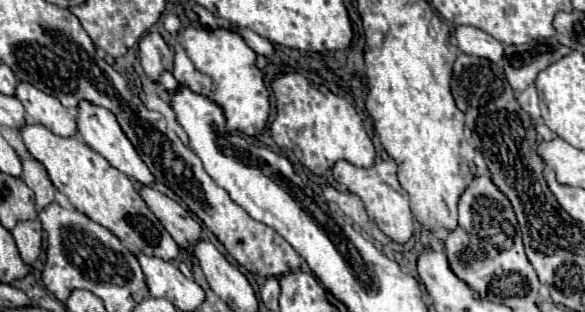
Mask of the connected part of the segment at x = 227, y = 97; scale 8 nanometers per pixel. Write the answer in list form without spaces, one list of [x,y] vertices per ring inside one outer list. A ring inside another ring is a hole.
[[[192,25],[179,32],[174,57],[174,77],[178,83],[190,87],[216,101],[226,115],[226,131],[232,134],[260,135],[270,113],[270,97],[264,87],[262,73],[254,67],[256,53],[230,29],[208,29]]]

